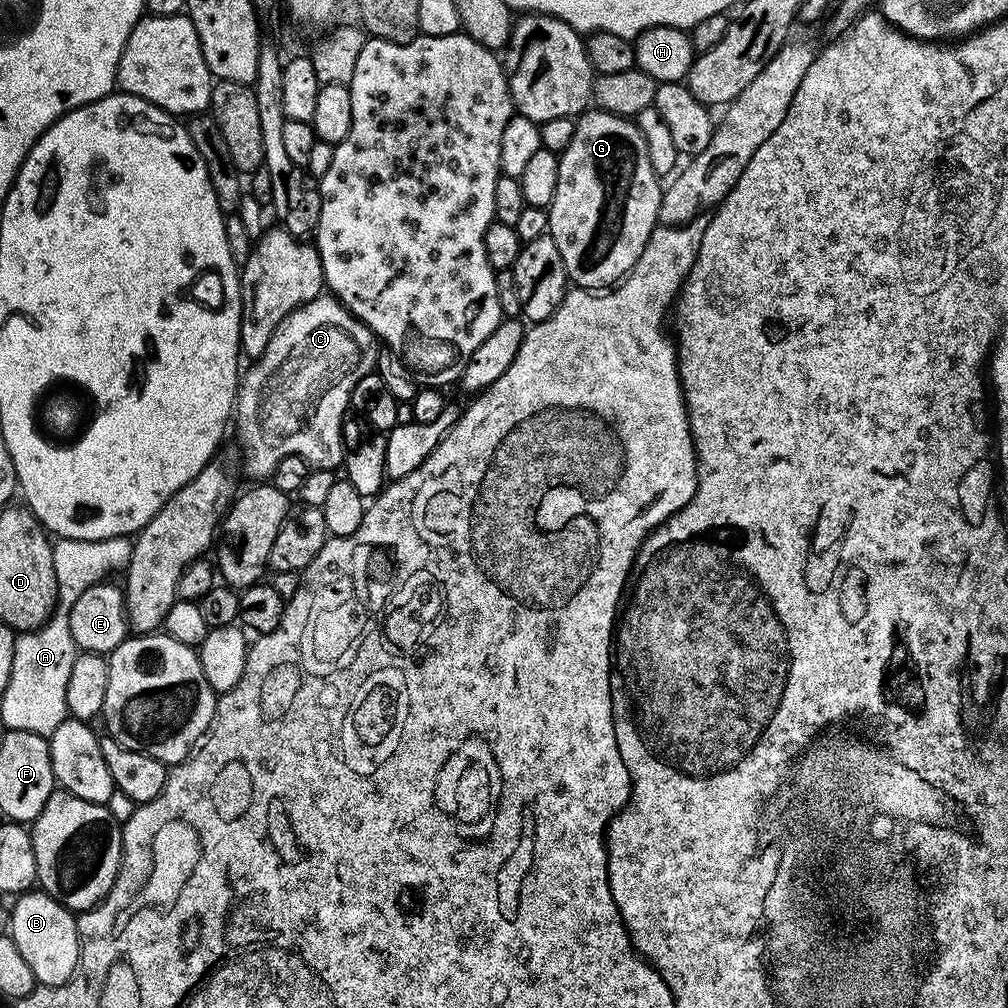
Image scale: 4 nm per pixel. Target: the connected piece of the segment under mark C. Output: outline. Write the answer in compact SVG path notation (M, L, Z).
M322 294L293 312L276 327L266 350L255 357L239 377L234 405L234 428L244 451L244 468L257 481L271 477L274 466L287 456L308 461L316 470L336 470L344 462L342 426L352 402L352 391L359 380L376 367L378 341L357 316L344 309L331 294Z

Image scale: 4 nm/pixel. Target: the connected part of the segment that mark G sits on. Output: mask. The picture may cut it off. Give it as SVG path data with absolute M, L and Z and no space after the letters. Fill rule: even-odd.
M599 110L585 111L576 120L574 138L570 138L570 146L559 153L559 158L558 190L554 190L552 203L547 207L548 235L554 238L554 246L558 246L558 254L562 254L562 266L566 266L568 279L574 282L575 287L607 289L625 279L635 268L652 232L660 224L660 207L664 197L662 177L654 174L654 166L650 166L646 140L635 119Z

